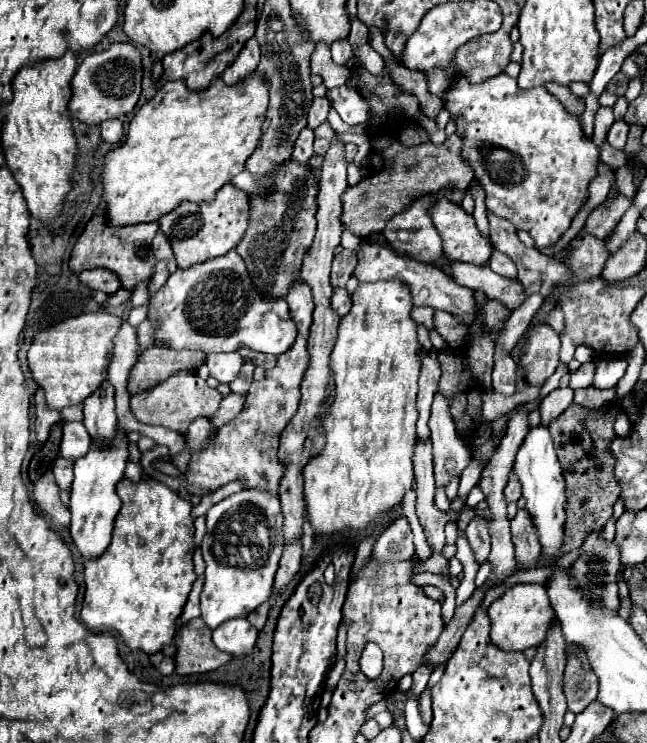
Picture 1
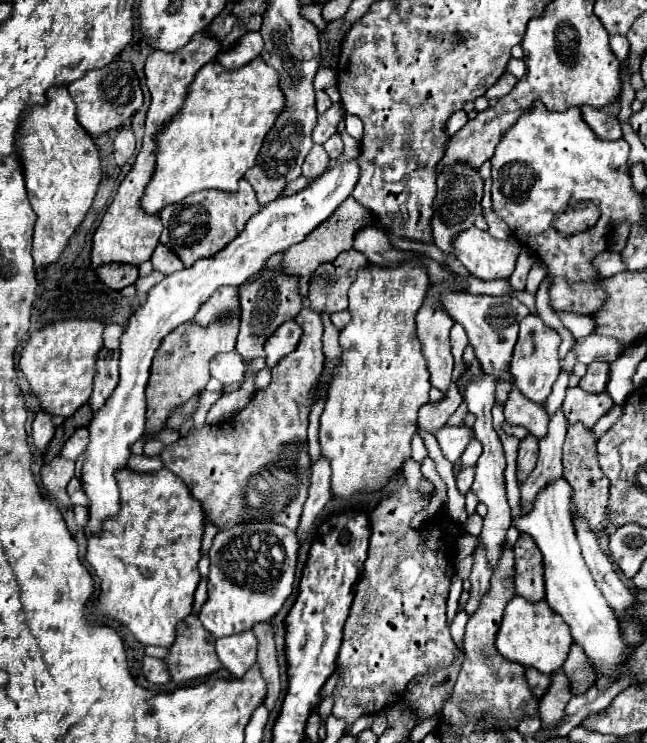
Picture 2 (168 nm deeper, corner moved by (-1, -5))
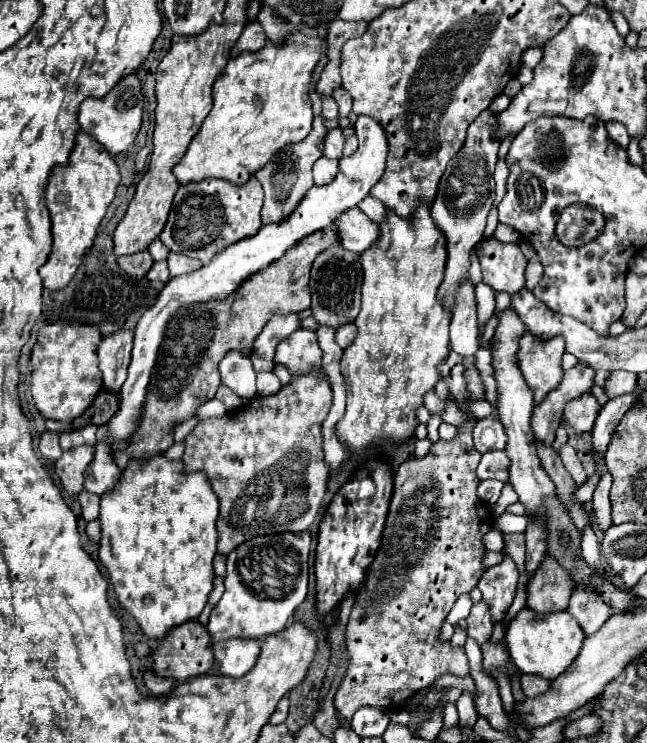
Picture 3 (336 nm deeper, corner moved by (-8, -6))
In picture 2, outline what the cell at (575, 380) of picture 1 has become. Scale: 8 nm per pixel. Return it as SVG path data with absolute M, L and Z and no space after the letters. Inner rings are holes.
M591 363L587 367L587 373L581 379L579 387L589 393L601 393L601 391L605 391L607 379L609 379L609 363Z

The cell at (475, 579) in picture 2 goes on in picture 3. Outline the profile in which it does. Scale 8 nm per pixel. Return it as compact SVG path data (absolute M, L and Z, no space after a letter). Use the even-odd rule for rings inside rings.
M480 600L472 606L472 612L468 616L468 636L478 644L486 642L492 636L492 612L486 600Z

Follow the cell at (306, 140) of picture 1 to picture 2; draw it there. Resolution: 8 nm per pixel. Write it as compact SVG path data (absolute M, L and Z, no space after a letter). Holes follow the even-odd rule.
M315 145L315 147L311 149L311 153L307 155L305 163L303 163L303 177L313 179L313 177L321 175L321 173L327 169L327 163L329 163L329 161L331 161L331 159L329 159L329 155L325 153L325 149L319 147L319 145Z

